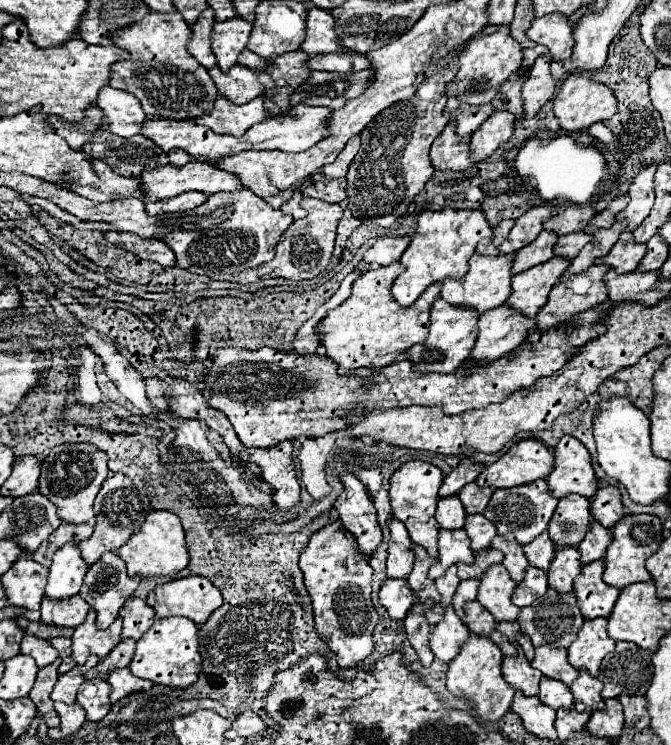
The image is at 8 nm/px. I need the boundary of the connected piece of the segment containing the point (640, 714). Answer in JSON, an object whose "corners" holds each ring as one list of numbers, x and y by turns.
{"corners":[[622,695,622,697,618,697,618,701,624,707,624,719,626,719,628,727,634,727,634,729,648,727,648,701,646,701,646,697]]}

